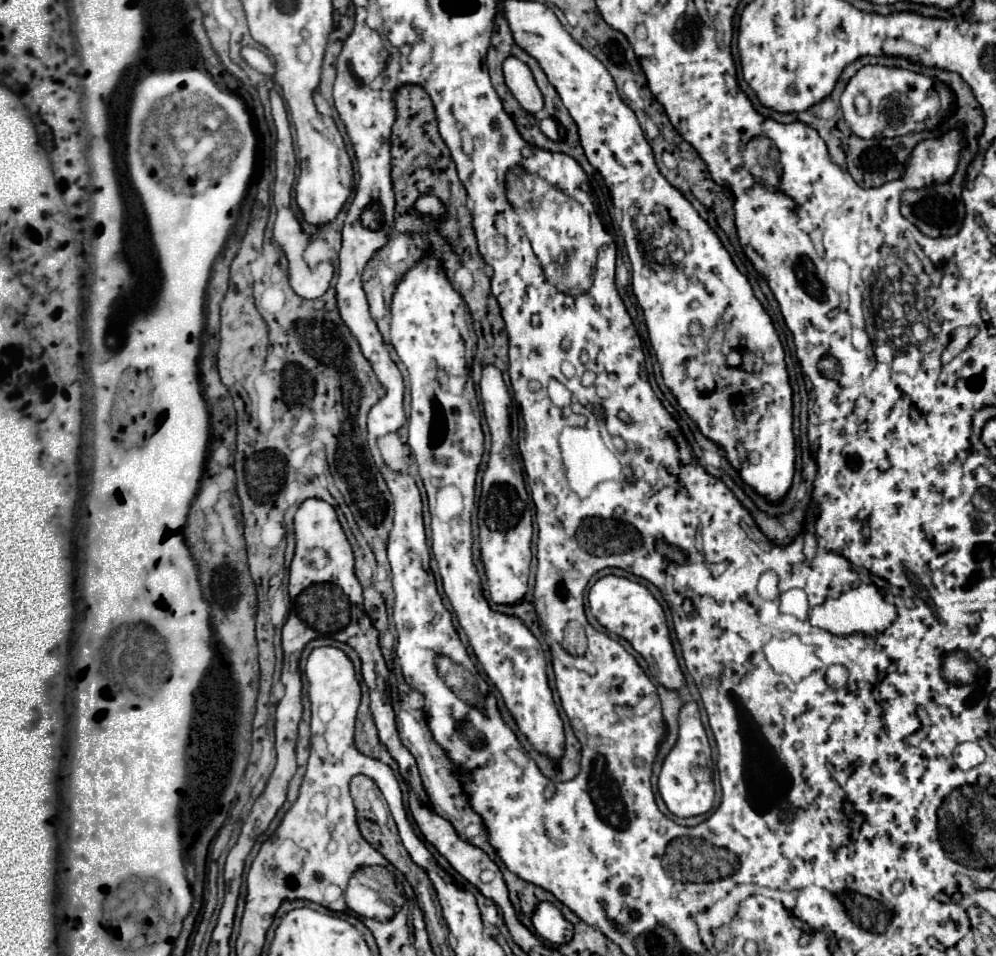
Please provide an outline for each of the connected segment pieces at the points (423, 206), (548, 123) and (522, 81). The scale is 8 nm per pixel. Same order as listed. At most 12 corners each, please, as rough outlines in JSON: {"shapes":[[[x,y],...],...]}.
{"shapes":[[[418,199],[416,211],[444,217],[438,199]],[[550,117],[540,121],[542,133],[558,141],[558,123]],[[518,57],[504,63],[506,85],[530,113],[544,107],[530,67]]]}

